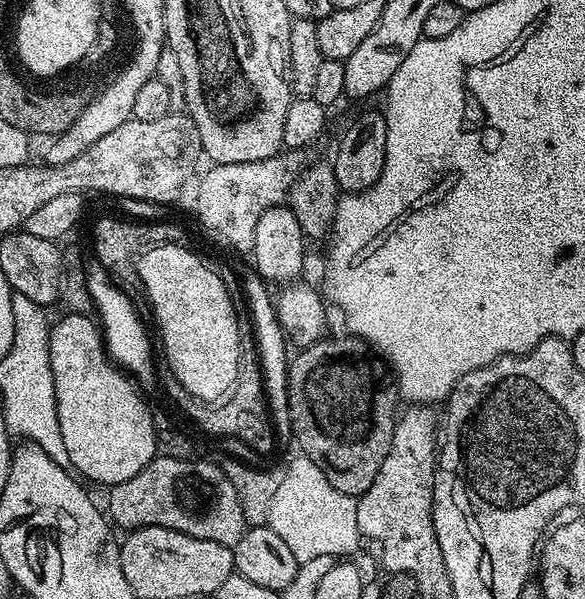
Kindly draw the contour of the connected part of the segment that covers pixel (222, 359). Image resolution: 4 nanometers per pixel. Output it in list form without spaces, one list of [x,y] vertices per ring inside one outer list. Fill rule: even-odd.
[[[180,244],[165,246],[149,260],[149,267],[143,273],[143,280],[149,281],[143,290],[153,304],[153,313],[157,316],[157,325],[161,328],[161,341],[165,344],[165,357],[169,360],[169,369],[173,372],[173,381],[182,385],[190,397],[196,397],[202,403],[217,403],[234,388],[239,359],[243,356],[242,326],[237,320],[220,277],[212,268],[208,269],[199,258]]]

